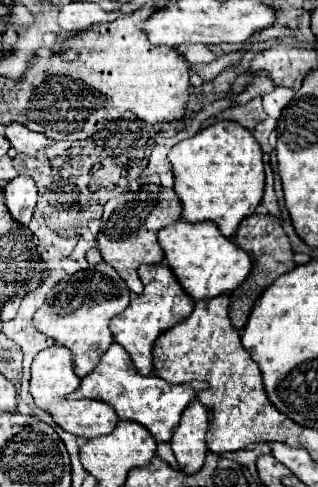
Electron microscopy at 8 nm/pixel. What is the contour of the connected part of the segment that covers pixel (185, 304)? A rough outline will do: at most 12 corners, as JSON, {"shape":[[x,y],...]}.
{"shape":[[164,263],[140,265],[144,293],[112,317],[114,341],[140,375],[152,345],[194,301]]}

